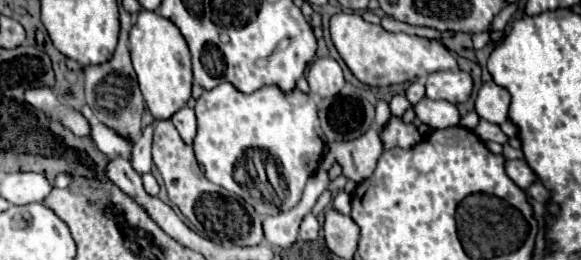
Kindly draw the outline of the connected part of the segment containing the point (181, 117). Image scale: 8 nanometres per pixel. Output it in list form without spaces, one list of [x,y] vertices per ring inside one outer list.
[[[184,107],[184,109],[176,111],[172,116],[172,122],[175,124],[182,139],[186,143],[192,143],[192,139],[196,135],[196,115],[194,115],[194,109]]]

